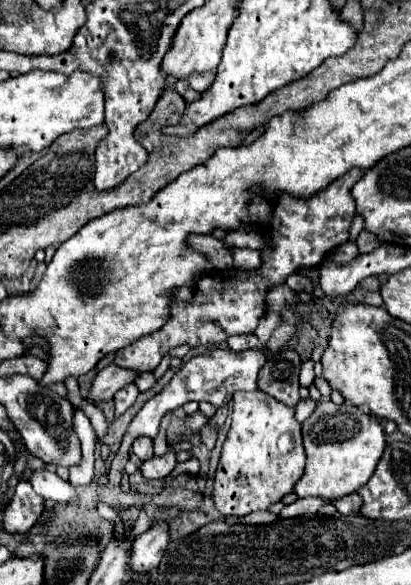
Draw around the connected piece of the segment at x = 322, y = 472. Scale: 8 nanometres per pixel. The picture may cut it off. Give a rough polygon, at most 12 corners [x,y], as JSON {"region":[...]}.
{"region":[[350,402],[302,422],[300,498],[340,498],[374,474],[386,434]]}

